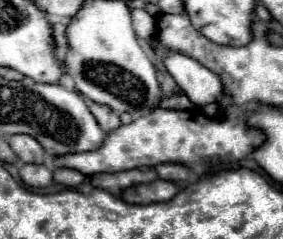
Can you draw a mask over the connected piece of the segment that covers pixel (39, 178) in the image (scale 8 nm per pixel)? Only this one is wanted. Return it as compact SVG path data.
M24 165L20 169L20 179L34 189L48 187L52 183L52 171L46 165Z

